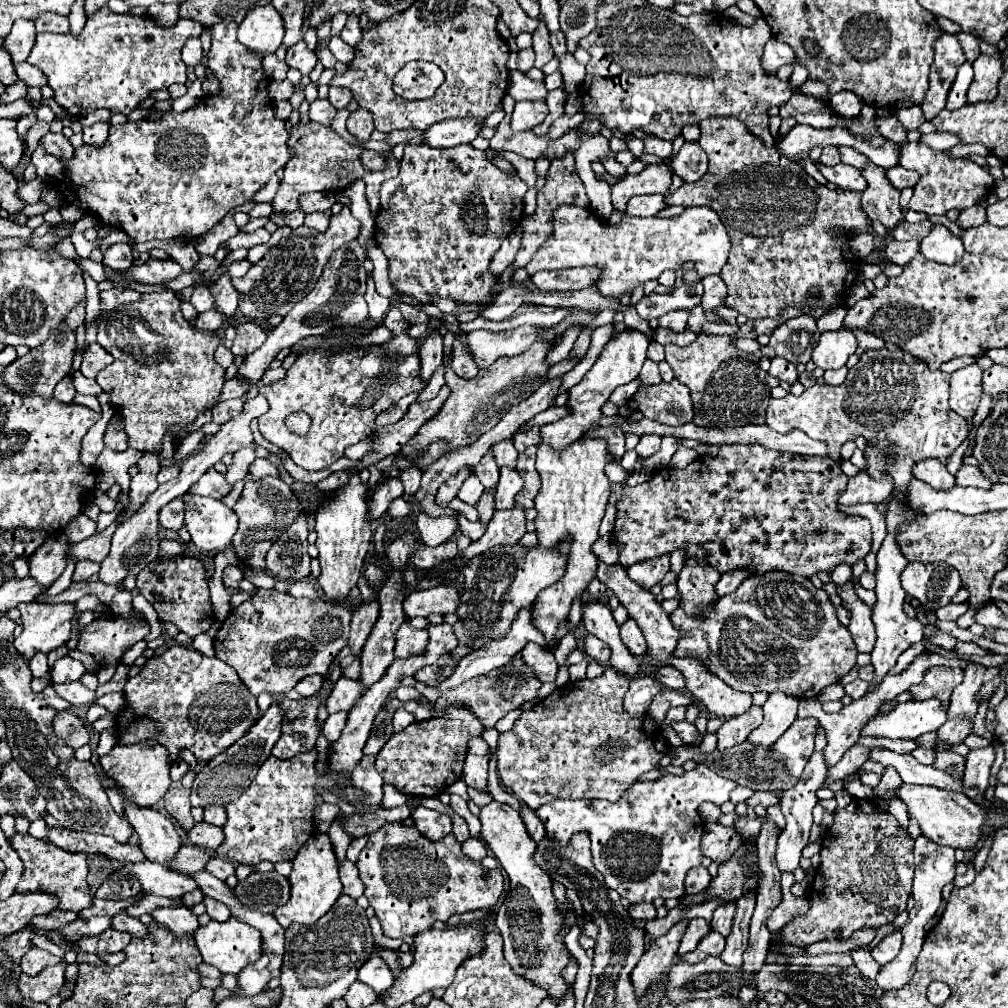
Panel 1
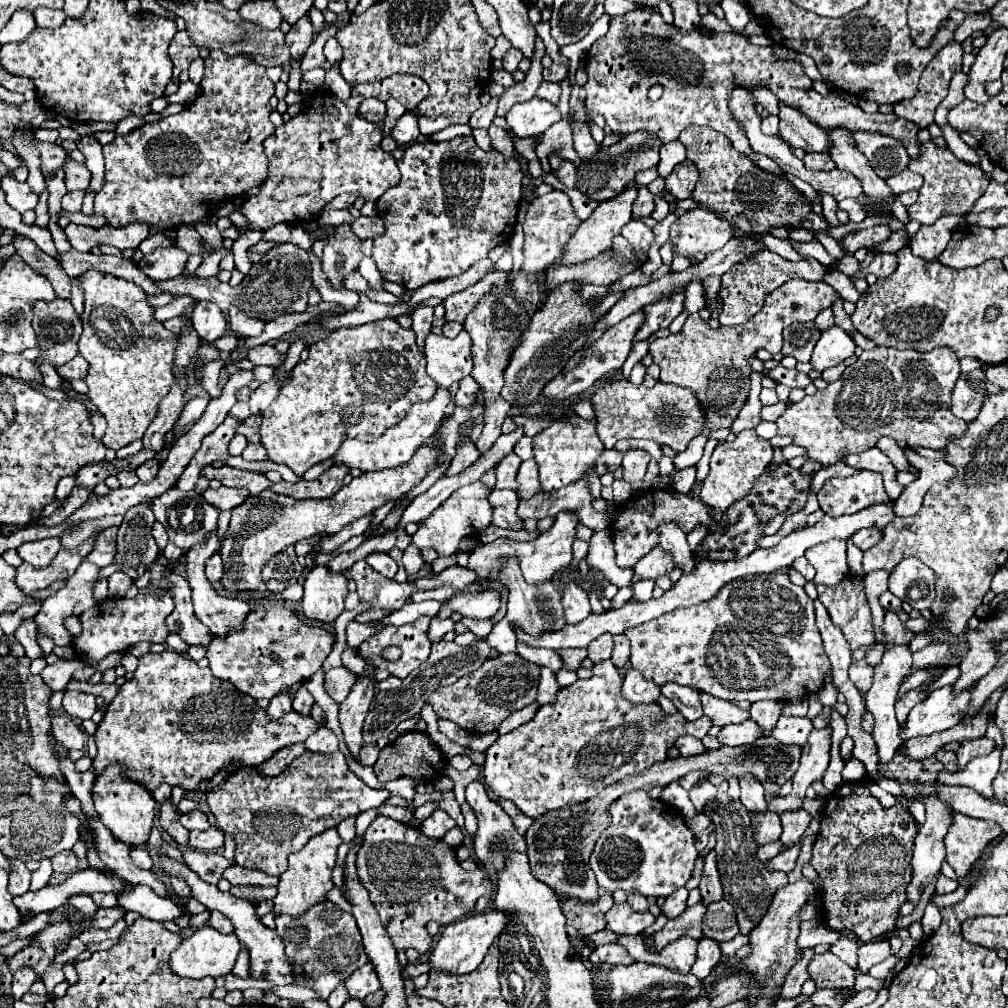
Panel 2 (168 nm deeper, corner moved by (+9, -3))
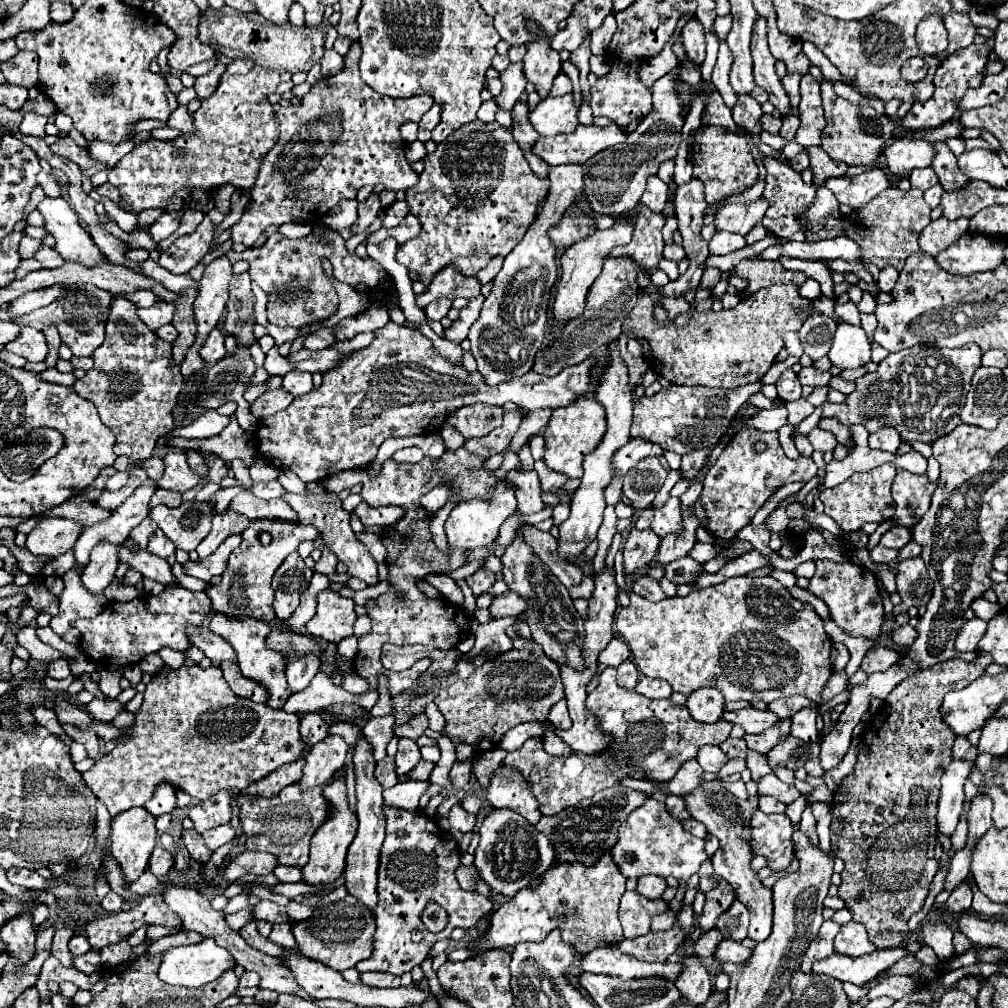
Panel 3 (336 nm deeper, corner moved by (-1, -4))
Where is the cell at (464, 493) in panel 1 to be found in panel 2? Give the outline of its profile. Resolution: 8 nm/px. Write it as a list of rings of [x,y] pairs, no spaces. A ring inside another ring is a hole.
[[[476,481],[472,485],[464,485],[460,489],[456,489],[428,519],[424,525],[420,525],[420,529],[412,535],[412,543],[418,549],[424,547],[434,547],[438,551],[440,557],[448,557],[452,555],[460,541],[466,537],[480,537],[480,533],[492,525],[492,505],[488,503],[488,495],[490,495],[490,487],[486,487],[484,483]]]

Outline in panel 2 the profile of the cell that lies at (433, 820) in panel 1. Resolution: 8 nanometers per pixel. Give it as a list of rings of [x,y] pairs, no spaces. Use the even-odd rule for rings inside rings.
[[[442,809],[434,811],[428,819],[424,819],[422,823],[422,833],[424,835],[430,835],[430,837],[436,837],[436,839],[442,839],[446,831],[450,831],[452,827],[456,827],[456,821]]]

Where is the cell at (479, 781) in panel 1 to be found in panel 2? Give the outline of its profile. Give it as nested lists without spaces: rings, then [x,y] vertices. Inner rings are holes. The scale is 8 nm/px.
[[[474,781],[466,787],[466,801],[472,805],[476,819],[478,819],[478,831],[474,835],[474,861],[478,865],[484,865],[490,875],[496,875],[504,869],[508,853],[526,853],[526,841],[524,835],[520,835],[514,829],[512,819],[502,811],[502,807],[492,801],[480,781]]]

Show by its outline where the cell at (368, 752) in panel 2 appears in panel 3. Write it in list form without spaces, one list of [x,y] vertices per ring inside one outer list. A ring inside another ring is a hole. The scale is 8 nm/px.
[[[380,716],[380,718],[370,718],[368,724],[362,728],[364,736],[370,740],[372,748],[374,748],[374,760],[380,762],[382,758],[386,758],[386,746],[392,740],[392,724],[394,724],[394,716]]]

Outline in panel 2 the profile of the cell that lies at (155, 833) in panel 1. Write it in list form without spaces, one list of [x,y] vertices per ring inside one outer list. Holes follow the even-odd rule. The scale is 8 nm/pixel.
[[[166,855],[160,857],[160,865],[162,865],[162,869],[166,871],[166,875],[178,873],[178,875],[190,885],[192,897],[194,897],[196,901],[200,901],[208,911],[214,911],[214,909],[216,909],[216,911],[224,913],[224,915],[234,923],[234,927],[236,927],[236,937],[240,939],[242,945],[246,945],[246,947],[250,949],[250,977],[254,977],[254,979],[266,979],[266,981],[270,981],[270,983],[274,983],[274,985],[292,985],[292,983],[296,981],[296,977],[294,977],[294,965],[290,963],[290,959],[288,959],[286,953],[284,953],[284,943],[282,943],[282,939],[278,937],[276,929],[268,929],[268,927],[262,925],[262,921],[258,921],[258,917],[256,917],[256,907],[254,907],[250,901],[238,899],[238,897],[234,897],[234,895],[230,895],[230,893],[222,893],[216,885],[204,883],[204,881],[198,879],[198,875],[194,875],[188,867],[184,867],[182,863],[178,863],[178,861],[174,861],[174,859],[166,857]]]

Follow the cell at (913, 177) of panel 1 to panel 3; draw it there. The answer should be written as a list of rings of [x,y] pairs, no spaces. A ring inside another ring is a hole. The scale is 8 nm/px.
[[[930,166],[928,168],[920,168],[920,170],[910,172],[910,184],[912,184],[912,188],[928,190],[930,186],[938,184],[938,176],[934,174],[934,170]]]

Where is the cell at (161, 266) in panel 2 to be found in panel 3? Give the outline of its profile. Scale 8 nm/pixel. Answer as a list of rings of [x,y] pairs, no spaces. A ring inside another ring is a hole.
[[[204,218],[198,230],[194,230],[192,234],[180,236],[168,250],[162,250],[158,264],[172,274],[190,272],[208,252],[212,236],[214,236],[214,226],[210,218]]]

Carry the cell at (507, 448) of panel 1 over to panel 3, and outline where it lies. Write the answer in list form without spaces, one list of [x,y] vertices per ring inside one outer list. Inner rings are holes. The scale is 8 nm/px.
[[[510,470],[508,480],[512,480],[512,486],[518,498],[518,510],[522,514],[532,514],[544,508],[536,470]]]

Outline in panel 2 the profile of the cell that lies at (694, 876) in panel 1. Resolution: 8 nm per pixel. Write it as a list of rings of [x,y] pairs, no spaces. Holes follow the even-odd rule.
[[[686,887],[674,891],[674,895],[668,895],[668,897],[666,897],[664,905],[660,907],[660,913],[662,913],[664,917],[668,917],[668,919],[676,919],[678,915],[684,913],[684,909],[686,909],[686,899],[688,899],[688,889],[686,889]]]

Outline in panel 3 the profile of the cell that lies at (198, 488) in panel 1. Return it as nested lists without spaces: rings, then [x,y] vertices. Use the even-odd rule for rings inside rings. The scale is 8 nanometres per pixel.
[[[250,490],[238,494],[238,498],[234,498],[230,502],[230,508],[234,512],[244,514],[246,518],[254,520],[254,518],[278,518],[278,520],[296,520],[296,512],[282,500],[260,500],[256,498]]]

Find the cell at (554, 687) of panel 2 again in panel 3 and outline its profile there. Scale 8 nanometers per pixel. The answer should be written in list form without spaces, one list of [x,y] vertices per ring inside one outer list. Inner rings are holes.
[[[560,700],[558,704],[552,706],[552,710],[550,710],[550,714],[548,714],[548,720],[550,720],[556,728],[562,728],[562,730],[566,730],[566,728],[572,726],[572,720],[570,720],[570,716],[568,716],[566,700]]]

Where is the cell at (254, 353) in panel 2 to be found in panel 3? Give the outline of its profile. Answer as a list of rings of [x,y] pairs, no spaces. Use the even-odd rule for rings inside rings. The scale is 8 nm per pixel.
[[[300,348],[298,352],[294,352],[294,354],[286,356],[286,358],[298,370],[304,370],[304,372],[326,372],[326,370],[334,368],[342,360],[342,356],[344,354],[336,352],[334,348],[324,348],[320,352],[312,352],[312,350]]]

